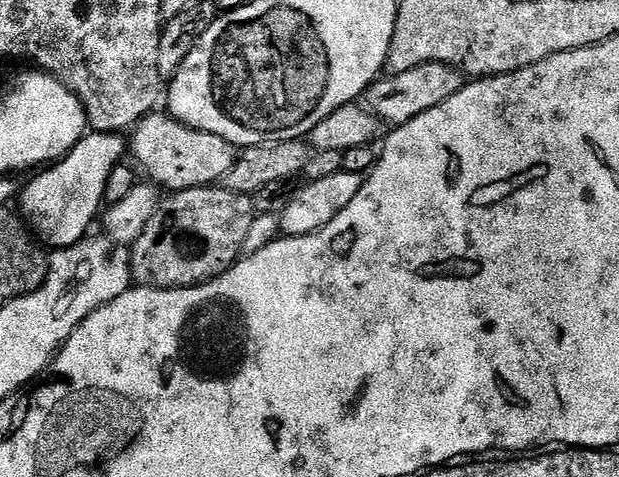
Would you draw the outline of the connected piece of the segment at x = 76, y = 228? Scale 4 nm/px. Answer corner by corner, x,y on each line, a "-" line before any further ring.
118,132
87,133
70,149
65,158
60,158
49,168
35,173
35,178
27,186
21,187
21,217
47,247
74,246
91,233
90,225
93,222
95,225
106,202
108,176
112,176
112,168
120,165
123,161
122,153
125,150
127,153
128,150
127,139
125,142
122,138
125,137

